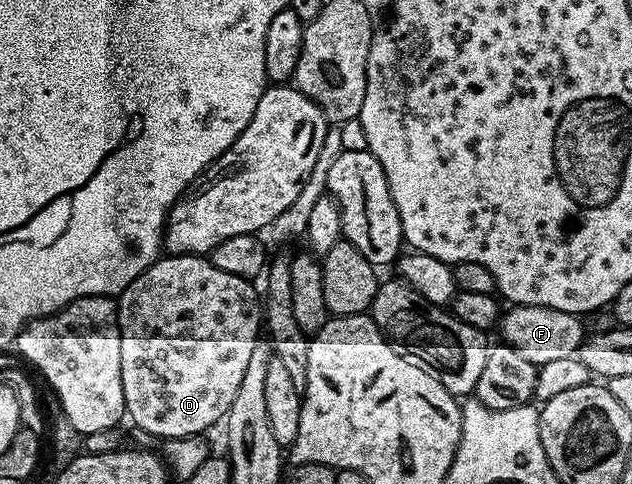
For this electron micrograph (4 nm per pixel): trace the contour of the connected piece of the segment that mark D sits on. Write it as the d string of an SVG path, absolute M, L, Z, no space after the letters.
M161 255L146 271L138 274L130 286L118 296L118 319L120 321L120 341L122 342L122 394L124 395L124 411L127 419L133 420L144 432L152 436L161 436L161 441L185 440L187 436L200 436L207 428L223 421L230 410L230 402L234 402L234 394L238 394L238 386L242 383L242 374L246 374L246 365L250 363L250 353L256 341L262 336L262 300L256 297L257 285L251 280L243 280L234 274L226 274L226 270L218 270L211 259L203 255L174 256Z

